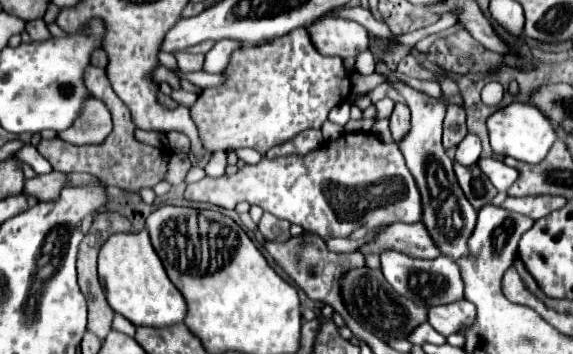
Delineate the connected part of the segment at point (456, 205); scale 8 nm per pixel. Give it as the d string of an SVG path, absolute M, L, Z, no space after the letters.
M390 81L396 91L406 99L410 111L412 111L412 129L410 133L404 137L404 141L400 141L400 151L406 159L406 165L410 169L410 173L414 175L416 187L422 195L422 223L426 225L434 245L438 247L438 251L454 261L468 257L470 249L468 249L468 239L476 227L476 217L478 211L468 203L468 199L464 197L454 169L452 169L452 159L448 159L444 147L442 147L442 119L444 119L444 109L448 103L452 105L460 105L460 97L452 97L452 99L432 99L408 85L402 85L400 81Z

